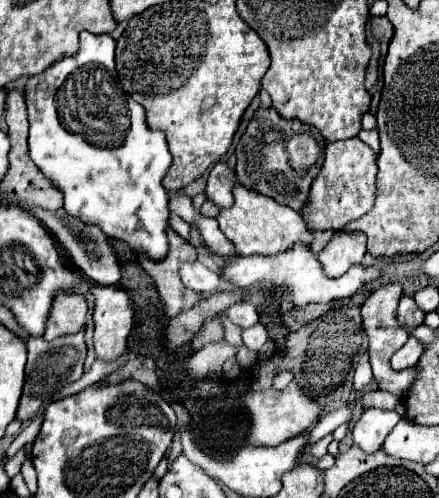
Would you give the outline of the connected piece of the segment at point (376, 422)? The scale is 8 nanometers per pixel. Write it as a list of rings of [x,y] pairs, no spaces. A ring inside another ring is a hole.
[[[364,410],[362,416],[356,420],[352,428],[352,440],[356,446],[360,446],[366,454],[372,454],[380,450],[384,438],[390,434],[390,430],[400,422],[398,412],[386,412],[386,410]]]

